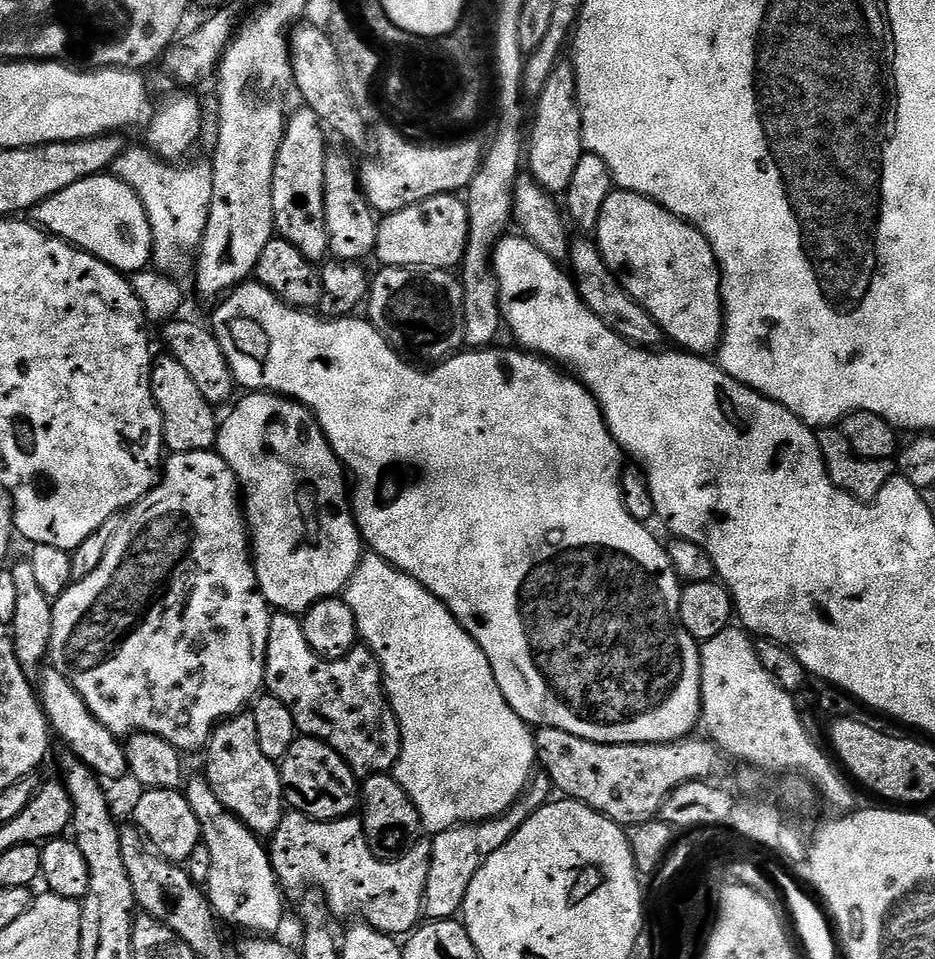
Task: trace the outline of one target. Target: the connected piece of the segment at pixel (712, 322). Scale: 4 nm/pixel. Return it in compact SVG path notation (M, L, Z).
M613 190L606 198L606 206L602 206L602 214L598 218L598 226L594 230L594 239L600 246L600 253L609 270L619 276L620 284L623 288L652 315L654 322L658 322L658 326L664 331L665 337L669 341L673 340L676 343L673 345L677 349L686 352L695 352L697 356L702 357L707 357L719 349L720 339L724 337L724 299L720 296L720 263L716 261L716 255L710 246L710 242L706 242L704 235L694 225L683 220L681 216L675 216L670 210L666 210L662 205L651 200L648 196L640 196L637 192Z

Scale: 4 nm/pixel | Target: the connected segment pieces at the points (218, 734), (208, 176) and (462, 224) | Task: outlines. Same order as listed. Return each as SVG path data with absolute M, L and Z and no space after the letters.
M250 714L231 716L229 720L216 726L212 737L208 739L208 772L206 779L218 794L218 798L231 810L251 832L261 838L271 837L278 830L282 818L286 815L284 787L280 781L280 769L277 761L262 754L258 746L258 726Z
M125 147L124 153L111 166L111 175L117 176L122 182L138 194L142 206L148 212L148 221L152 227L152 264L157 272L164 272L173 278L184 278L194 268L194 257L197 255L200 244L204 241L206 222L212 205L212 165L184 164L185 162L169 162L161 158L151 148Z
M449 194L446 196L431 196L422 202L418 202L414 206L406 206L397 212L389 212L379 221L378 238L376 239L375 259L380 259L379 262L386 268L442 268L452 270L463 261L464 251L466 250L466 242L468 241L468 205L459 195Z

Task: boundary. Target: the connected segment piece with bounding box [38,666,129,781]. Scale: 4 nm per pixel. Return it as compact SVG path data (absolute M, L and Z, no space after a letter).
M45 667L42 672L43 676L44 681L38 684L38 695L51 731L55 735L57 732L68 743L67 749L105 781L127 777L129 775L128 758L124 753L121 737L114 735L90 712L82 694L78 694L78 690L57 668Z

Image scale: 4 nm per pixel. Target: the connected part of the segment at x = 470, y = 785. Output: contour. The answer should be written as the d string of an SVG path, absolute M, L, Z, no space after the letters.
M375 554L361 555L360 565L354 570L348 587L342 593L342 599L348 603L350 610L354 610L359 639L373 652L380 668L384 671L384 691L388 693L388 700L400 723L400 757L396 763L394 775L402 786L402 790L406 790L406 794L414 802L420 815L423 831L425 833L428 831L428 834L445 832L458 827L459 824L475 824L482 820L493 819L503 814L507 808L511 808L524 795L533 779L532 767L536 768L538 764L536 738L533 729L525 724L524 719L506 702L482 646L474 642L470 633L454 618L452 611L434 594L430 594L426 586L422 586L415 578L400 572L387 560Z

